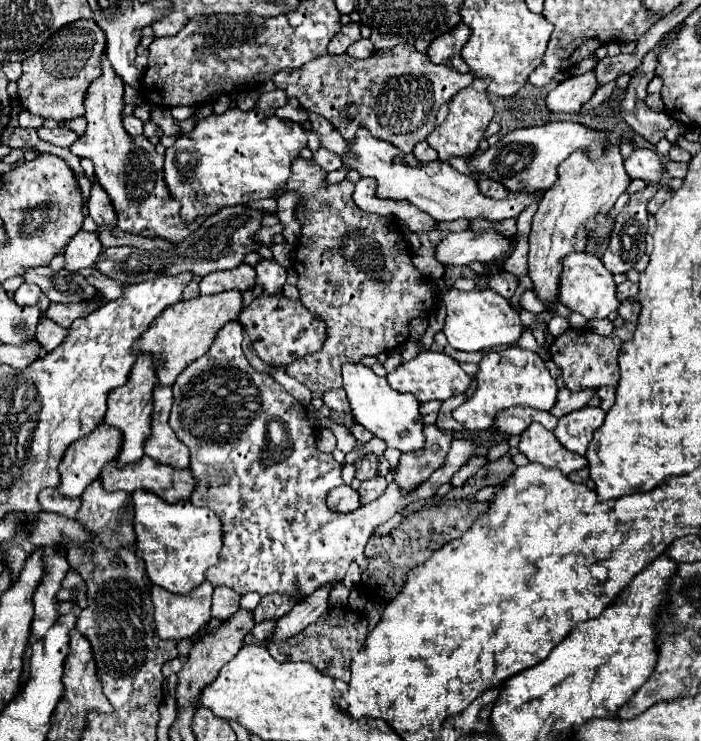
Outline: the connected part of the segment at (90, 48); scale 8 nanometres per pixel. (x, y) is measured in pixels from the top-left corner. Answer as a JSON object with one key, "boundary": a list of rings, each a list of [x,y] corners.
{"boundary":[[[75,20],[65,24],[27,60],[23,60],[23,74],[19,76],[19,104],[41,118],[59,122],[83,116],[85,88],[101,74],[99,56],[105,50],[105,34],[95,20]]]}

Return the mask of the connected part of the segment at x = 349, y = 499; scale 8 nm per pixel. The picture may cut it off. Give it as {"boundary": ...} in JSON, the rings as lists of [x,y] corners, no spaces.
{"boundary":[[[341,486],[341,488],[333,488],[327,494],[327,508],[333,512],[353,512],[361,506],[359,502],[359,494],[351,488],[351,486]]]}

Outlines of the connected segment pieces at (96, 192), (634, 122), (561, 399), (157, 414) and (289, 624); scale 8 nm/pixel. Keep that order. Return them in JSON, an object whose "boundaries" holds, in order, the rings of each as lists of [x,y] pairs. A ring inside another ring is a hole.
{"boundaries":[[[[93,184],[87,208],[89,208],[89,216],[95,220],[95,224],[99,228],[115,228],[117,226],[117,212],[115,212],[107,192],[99,184]]],[[[677,24],[675,28],[671,28],[661,42],[643,58],[641,66],[635,70],[635,74],[631,76],[631,82],[625,90],[625,98],[621,100],[619,106],[619,114],[621,118],[637,132],[641,134],[645,140],[649,140],[651,144],[657,144],[665,132],[671,126],[671,118],[665,112],[655,112],[645,104],[647,98],[647,84],[651,82],[651,78],[655,76],[655,68],[657,68],[657,54],[669,44],[669,40],[673,40],[679,32],[681,24]]],[[[561,388],[561,390],[559,390],[559,396],[557,396],[557,404],[553,406],[551,414],[557,416],[557,418],[561,418],[561,416],[565,416],[565,414],[569,414],[569,412],[573,412],[573,410],[579,410],[579,408],[587,406],[589,398],[591,398],[595,392],[597,392],[595,388],[585,388],[585,390],[581,390],[581,392],[571,392],[569,388]]],[[[157,386],[153,390],[151,434],[145,440],[145,454],[157,462],[165,462],[175,468],[189,468],[189,450],[169,426],[171,402],[173,394],[169,386]]],[[[335,582],[325,584],[325,588],[317,588],[317,592],[309,594],[305,600],[301,600],[299,604],[295,604],[295,608],[285,614],[283,618],[277,620],[277,628],[275,634],[271,636],[271,640],[287,640],[289,636],[295,636],[297,632],[301,632],[305,626],[313,624],[329,606],[329,592],[335,586]]]]}

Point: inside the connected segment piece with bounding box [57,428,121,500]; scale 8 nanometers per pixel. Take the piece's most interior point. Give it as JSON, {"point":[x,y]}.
{"point":[84,460]}

